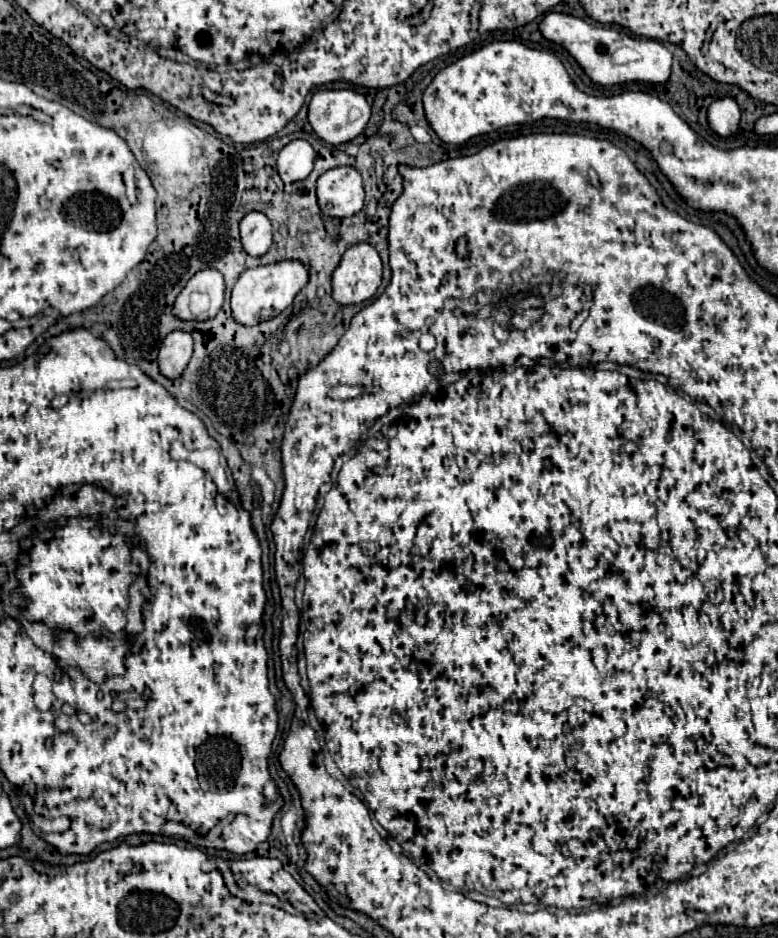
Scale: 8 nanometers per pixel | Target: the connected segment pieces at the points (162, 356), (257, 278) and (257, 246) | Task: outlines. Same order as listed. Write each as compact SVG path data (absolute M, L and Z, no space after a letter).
M186 330L170 332L160 346L158 354L160 372L168 378L178 378L190 362L192 350L194 350L194 338L190 332Z
M282 260L276 264L266 264L266 266L244 270L232 288L234 320L246 326L254 326L262 320L270 320L278 316L292 304L294 296L308 284L308 278L310 278L310 266L302 264L300 260Z
M248 212L240 222L242 246L250 256L262 256L272 246L272 224L262 212Z

